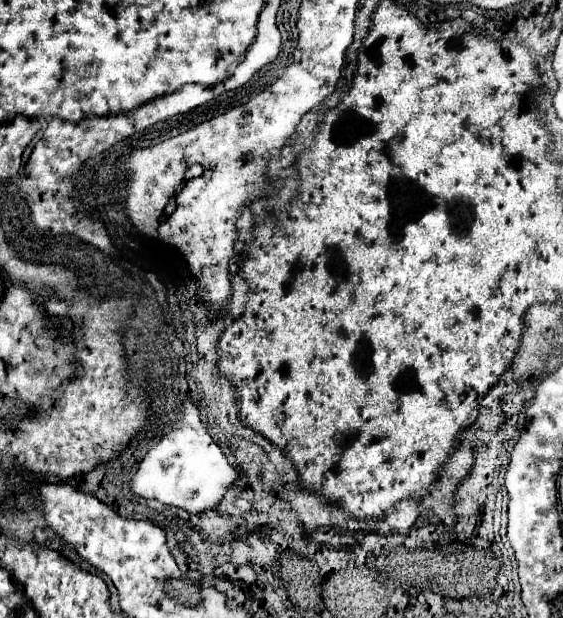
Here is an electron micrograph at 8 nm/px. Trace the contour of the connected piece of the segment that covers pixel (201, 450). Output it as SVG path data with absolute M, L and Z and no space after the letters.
M166 379L166 383L150 385L150 407L150 419L140 429L140 435L146 431L148 441L152 437L154 443L138 465L138 471L130 481L130 491L142 499L156 499L188 513L202 513L218 505L238 473L202 425L200 413L188 397L186 379Z

